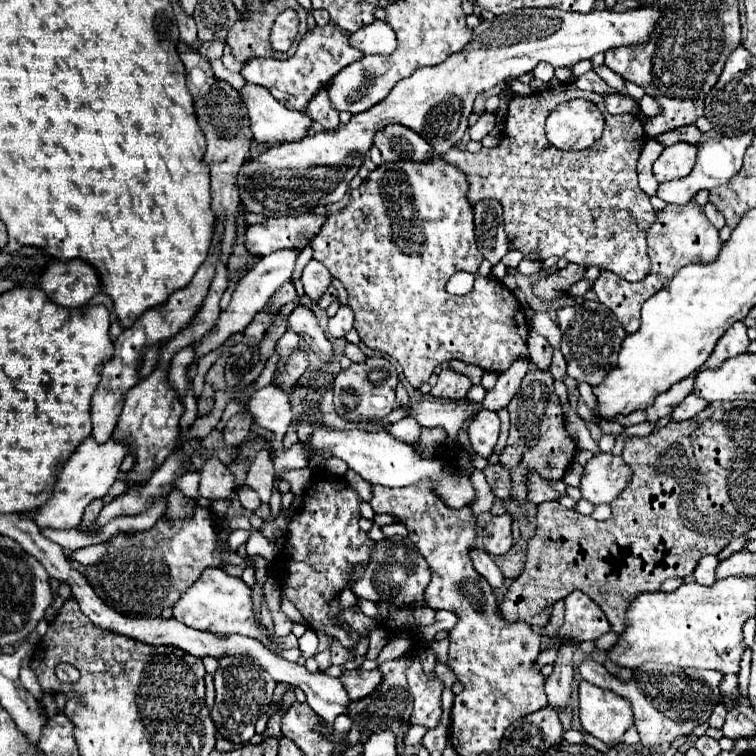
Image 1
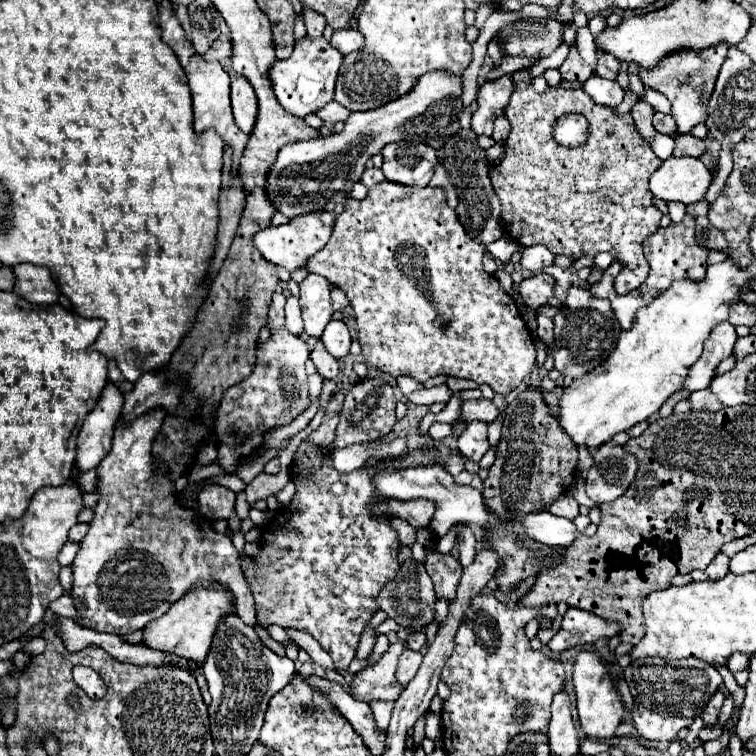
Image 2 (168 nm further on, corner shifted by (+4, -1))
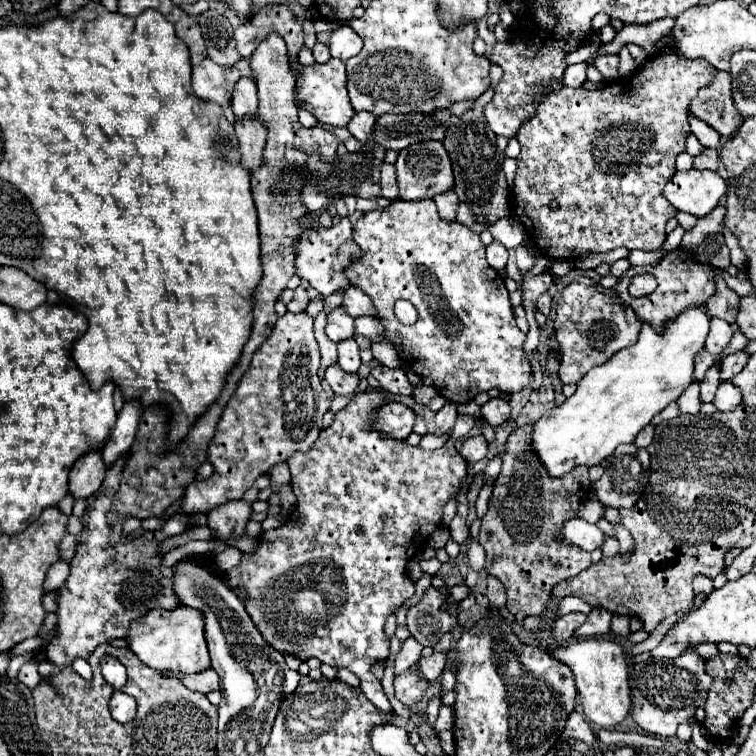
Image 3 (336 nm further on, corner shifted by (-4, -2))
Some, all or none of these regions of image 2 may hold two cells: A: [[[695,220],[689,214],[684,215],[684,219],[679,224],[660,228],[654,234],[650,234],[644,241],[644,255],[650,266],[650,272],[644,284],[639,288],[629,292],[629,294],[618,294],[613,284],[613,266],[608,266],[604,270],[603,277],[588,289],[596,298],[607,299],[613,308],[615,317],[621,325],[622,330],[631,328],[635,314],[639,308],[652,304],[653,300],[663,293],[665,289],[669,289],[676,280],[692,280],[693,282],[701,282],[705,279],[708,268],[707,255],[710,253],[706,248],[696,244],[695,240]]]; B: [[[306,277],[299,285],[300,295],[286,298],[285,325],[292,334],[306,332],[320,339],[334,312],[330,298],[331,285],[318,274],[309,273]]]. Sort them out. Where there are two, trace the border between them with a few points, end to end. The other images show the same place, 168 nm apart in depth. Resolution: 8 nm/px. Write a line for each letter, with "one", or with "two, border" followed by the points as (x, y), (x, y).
A: one
B: two, border (297, 296), (301, 314), (304, 331)

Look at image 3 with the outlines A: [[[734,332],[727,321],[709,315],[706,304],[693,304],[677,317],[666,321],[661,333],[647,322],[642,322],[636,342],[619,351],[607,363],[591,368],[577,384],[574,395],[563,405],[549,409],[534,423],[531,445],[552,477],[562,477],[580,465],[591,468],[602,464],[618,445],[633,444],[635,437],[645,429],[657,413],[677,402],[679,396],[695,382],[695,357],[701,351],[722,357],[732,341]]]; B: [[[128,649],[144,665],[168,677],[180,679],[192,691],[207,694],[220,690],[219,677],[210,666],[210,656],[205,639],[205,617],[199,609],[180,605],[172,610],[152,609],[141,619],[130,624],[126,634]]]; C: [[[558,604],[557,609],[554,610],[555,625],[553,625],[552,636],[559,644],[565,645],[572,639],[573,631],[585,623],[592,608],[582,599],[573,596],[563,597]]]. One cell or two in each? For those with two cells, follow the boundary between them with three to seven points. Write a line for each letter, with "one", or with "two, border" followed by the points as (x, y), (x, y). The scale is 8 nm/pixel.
A: two, border (712, 317), (708, 334), (704, 340), (705, 349)
B: two, border (209, 666), (196, 672), (185, 673), (180, 670), (170, 669), (167, 673)
C: two, border (587, 615), (580, 611), (571, 611), (563, 614), (555, 622)

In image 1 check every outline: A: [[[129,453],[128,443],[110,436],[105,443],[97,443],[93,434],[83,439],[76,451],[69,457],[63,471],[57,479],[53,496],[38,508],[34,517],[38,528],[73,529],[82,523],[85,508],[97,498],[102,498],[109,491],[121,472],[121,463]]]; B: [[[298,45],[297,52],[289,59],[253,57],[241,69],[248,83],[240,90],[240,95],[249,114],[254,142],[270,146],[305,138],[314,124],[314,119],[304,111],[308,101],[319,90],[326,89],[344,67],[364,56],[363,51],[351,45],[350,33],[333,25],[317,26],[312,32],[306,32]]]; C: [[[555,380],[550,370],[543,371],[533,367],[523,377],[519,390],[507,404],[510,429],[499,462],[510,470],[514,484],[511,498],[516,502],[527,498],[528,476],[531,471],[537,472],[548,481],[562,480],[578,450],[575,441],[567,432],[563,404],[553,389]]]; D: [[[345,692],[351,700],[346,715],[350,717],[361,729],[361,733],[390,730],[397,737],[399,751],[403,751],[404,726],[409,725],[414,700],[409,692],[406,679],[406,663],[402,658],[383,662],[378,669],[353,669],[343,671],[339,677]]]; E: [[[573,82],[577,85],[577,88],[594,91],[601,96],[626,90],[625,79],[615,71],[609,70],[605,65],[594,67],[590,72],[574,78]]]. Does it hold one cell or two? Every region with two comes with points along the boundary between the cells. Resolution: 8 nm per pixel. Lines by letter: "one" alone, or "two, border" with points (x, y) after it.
A: one
B: two, border (248, 83), (252, 82), (264, 86), (288, 108), (303, 110)
C: one
D: two, border (378, 667), (381, 677), (375, 689), (371, 693), (352, 702)
E: two, border (591, 70), (596, 72), (616, 92)

